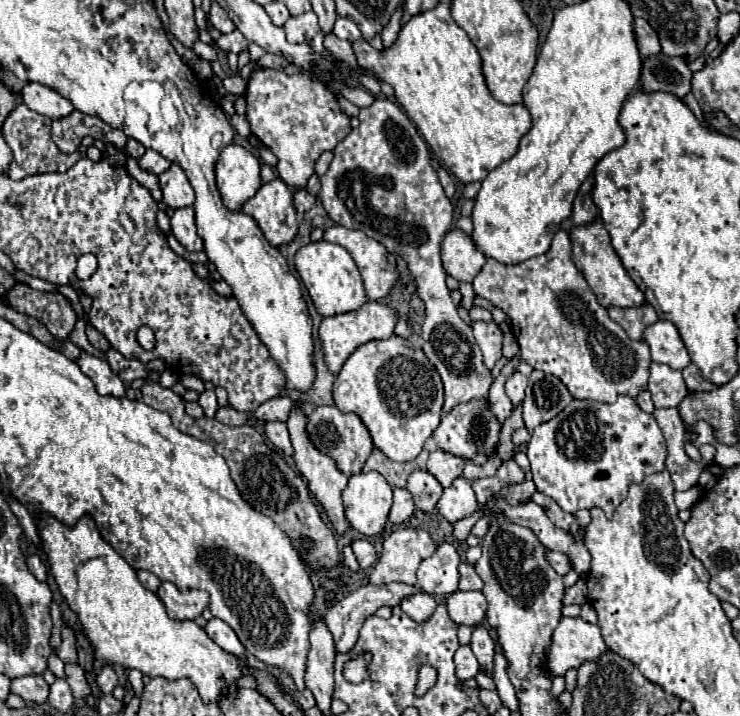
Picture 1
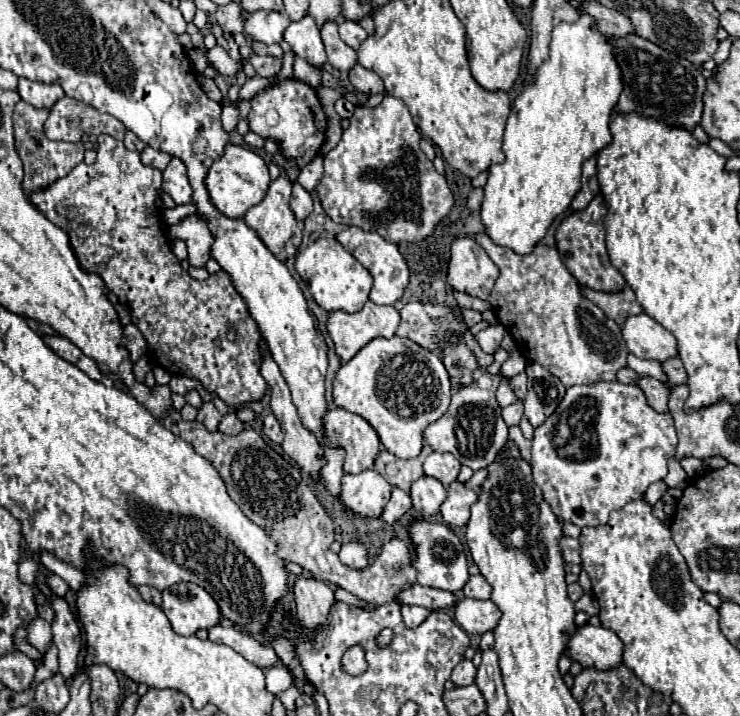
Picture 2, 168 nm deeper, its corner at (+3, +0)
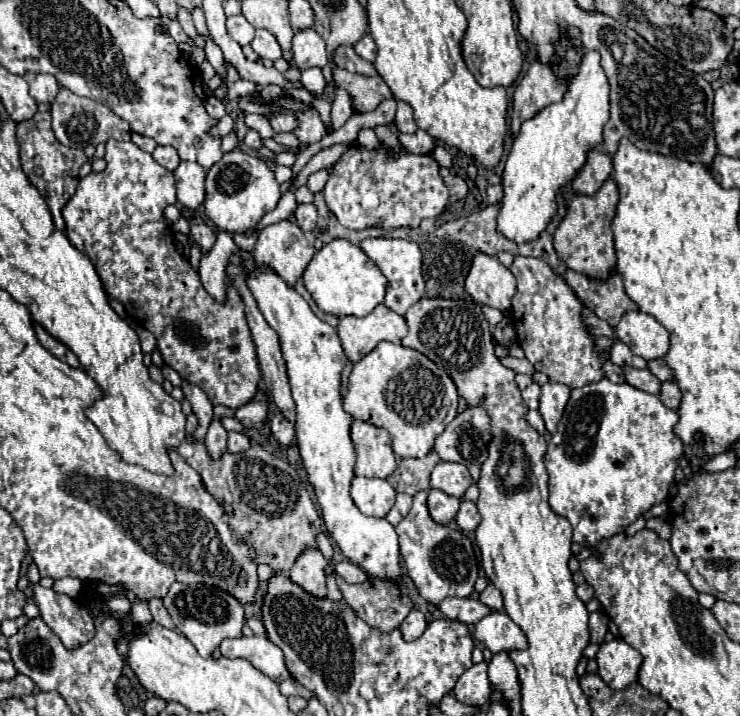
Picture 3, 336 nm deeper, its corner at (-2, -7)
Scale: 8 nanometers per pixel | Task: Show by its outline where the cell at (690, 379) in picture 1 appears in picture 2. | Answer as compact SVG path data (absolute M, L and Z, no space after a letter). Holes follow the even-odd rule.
M668 358L662 362L662 370L668 376L668 384L686 384L686 370L682 368L682 362L678 358Z

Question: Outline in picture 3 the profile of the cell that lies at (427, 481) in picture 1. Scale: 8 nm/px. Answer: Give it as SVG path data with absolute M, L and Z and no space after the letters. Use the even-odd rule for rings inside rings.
M431 489L429 491L429 499L427 499L427 507L429 507L429 515L433 517L435 523L447 525L449 521L455 519L457 511L459 511L459 503L461 499L451 497L439 489Z

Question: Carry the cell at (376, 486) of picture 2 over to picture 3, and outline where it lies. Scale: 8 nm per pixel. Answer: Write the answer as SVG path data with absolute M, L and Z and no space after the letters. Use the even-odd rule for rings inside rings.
M355 477L351 483L351 497L361 513L369 517L385 517L395 505L395 489L385 479Z

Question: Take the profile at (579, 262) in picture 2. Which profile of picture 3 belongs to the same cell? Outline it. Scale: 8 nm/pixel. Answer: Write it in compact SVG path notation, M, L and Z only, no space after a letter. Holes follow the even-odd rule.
M613 179L605 181L603 187L595 195L573 195L567 201L567 215L555 231L555 251L563 259L563 263L589 279L603 281L615 273L615 247L613 247L613 231L611 219L615 215L615 207L619 201L617 185Z

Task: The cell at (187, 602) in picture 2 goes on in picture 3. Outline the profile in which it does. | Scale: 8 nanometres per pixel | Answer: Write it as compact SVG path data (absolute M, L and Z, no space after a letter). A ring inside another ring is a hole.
M173 583L169 593L163 597L163 605L169 611L175 627L195 645L201 657L211 657L225 637L241 637L241 627L245 623L243 605L229 593L209 587L209 585L183 585Z

